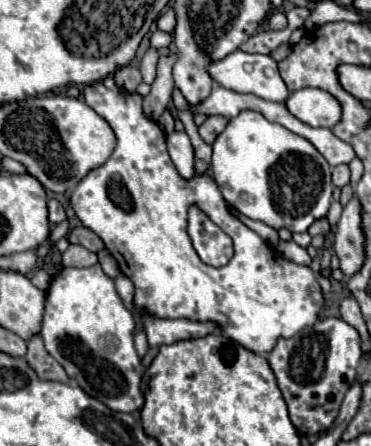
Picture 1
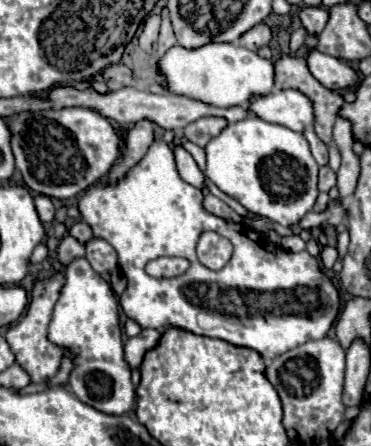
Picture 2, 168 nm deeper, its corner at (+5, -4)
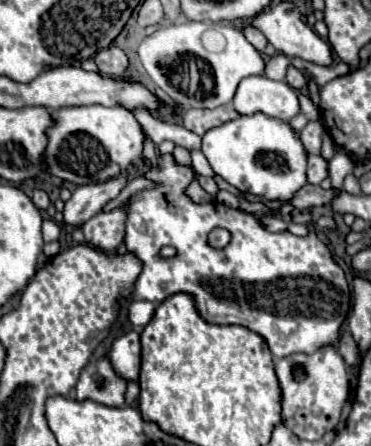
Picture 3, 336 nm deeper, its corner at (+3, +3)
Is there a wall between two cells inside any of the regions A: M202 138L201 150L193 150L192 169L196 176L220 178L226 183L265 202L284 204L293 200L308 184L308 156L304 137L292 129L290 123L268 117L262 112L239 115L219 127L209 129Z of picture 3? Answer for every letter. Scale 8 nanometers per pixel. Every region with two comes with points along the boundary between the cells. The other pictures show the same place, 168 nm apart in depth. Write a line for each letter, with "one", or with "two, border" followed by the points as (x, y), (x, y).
A: two, border (201, 149), (207, 162), (215, 175)

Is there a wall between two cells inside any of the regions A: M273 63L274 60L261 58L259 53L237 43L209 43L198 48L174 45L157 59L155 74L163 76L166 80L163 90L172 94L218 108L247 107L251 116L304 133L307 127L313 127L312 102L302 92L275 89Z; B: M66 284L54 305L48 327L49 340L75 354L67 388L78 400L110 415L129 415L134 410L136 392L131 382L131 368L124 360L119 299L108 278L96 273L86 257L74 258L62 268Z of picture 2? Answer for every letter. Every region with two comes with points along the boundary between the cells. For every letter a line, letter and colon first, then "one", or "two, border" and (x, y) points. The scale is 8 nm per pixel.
A: two, border (274, 89), (268, 93), (255, 94), (249, 100), (247, 106)
B: one

